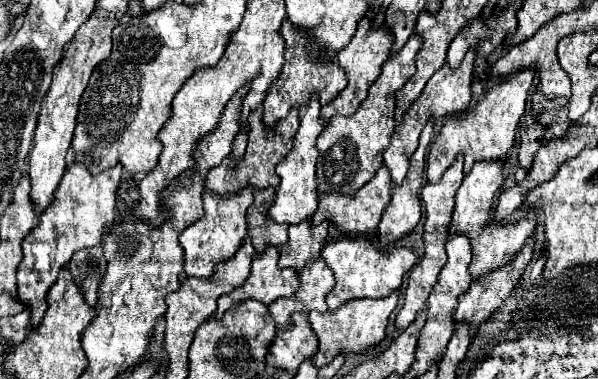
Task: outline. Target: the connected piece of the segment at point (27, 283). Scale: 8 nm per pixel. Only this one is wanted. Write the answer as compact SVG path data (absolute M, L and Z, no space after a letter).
M74 160L66 166L66 172L54 192L52 204L40 214L36 228L22 240L24 258L18 266L18 298L30 306L32 326L40 324L46 312L46 294L56 282L58 272L68 264L74 252L102 244L104 232L114 218L116 190L122 178L122 166L116 164L110 170L92 174L84 162Z

